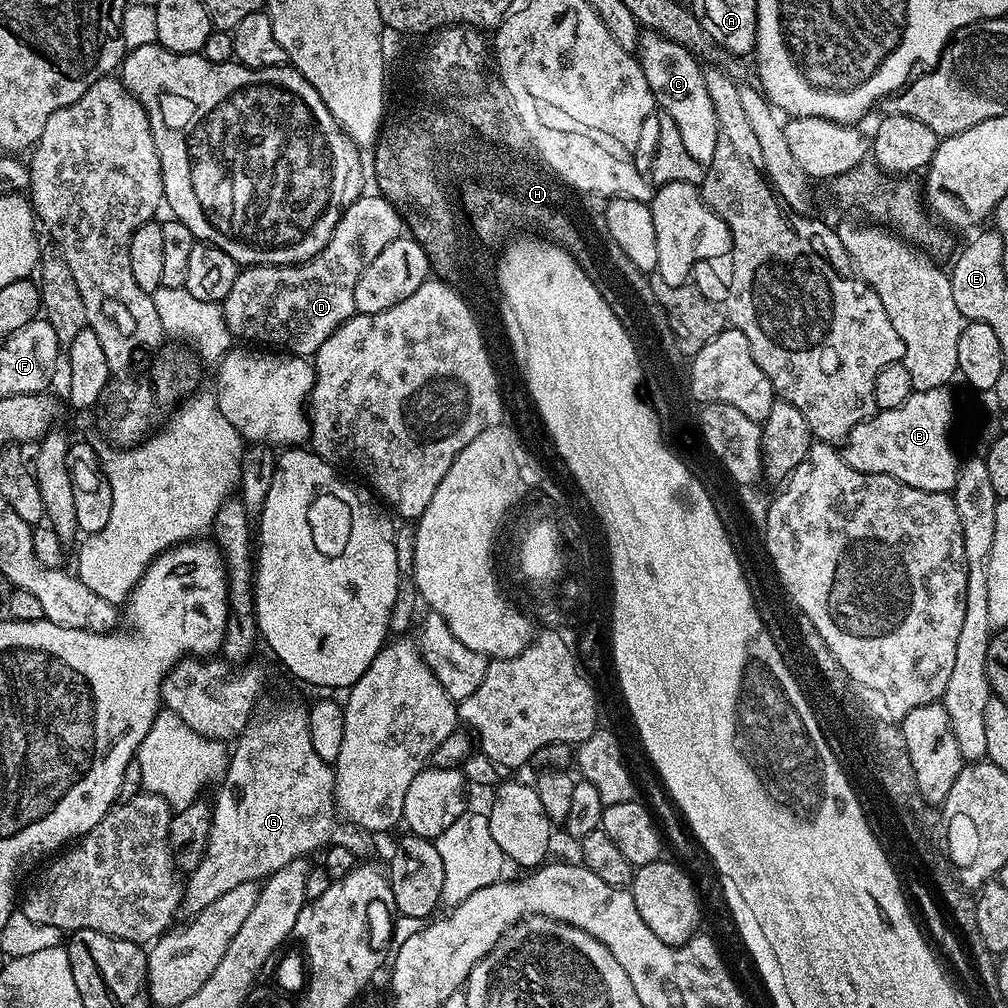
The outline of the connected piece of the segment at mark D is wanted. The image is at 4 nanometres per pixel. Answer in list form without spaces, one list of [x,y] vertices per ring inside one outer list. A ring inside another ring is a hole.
[[[379,194],[372,196],[360,196],[356,201],[349,203],[341,212],[338,222],[334,226],[334,234],[330,234],[330,240],[326,242],[326,246],[317,256],[311,256],[310,259],[302,261],[300,264],[253,264],[251,266],[241,267],[238,278],[234,278],[234,286],[230,289],[230,294],[226,294],[226,298],[222,301],[224,309],[224,321],[228,327],[229,333],[233,337],[239,338],[241,341],[252,342],[248,340],[257,340],[257,345],[271,346],[276,350],[287,350],[293,356],[311,357],[322,346],[322,342],[326,342],[326,338],[330,338],[330,334],[334,334],[334,330],[338,330],[338,326],[345,324],[352,316],[356,315],[356,307],[354,306],[354,286],[358,286],[358,278],[362,275],[362,270],[366,270],[366,266],[370,266],[370,262],[374,262],[374,258],[378,258],[378,254],[382,254],[382,250],[386,250],[386,246],[390,246],[390,242],[394,242],[402,234],[402,223],[399,213],[396,212],[394,206],[390,202],[384,200]]]

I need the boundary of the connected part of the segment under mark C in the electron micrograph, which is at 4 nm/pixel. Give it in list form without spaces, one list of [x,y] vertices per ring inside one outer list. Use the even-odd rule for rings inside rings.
[[[651,30],[640,37],[638,59],[657,105],[674,118],[689,153],[699,164],[707,166],[714,158],[714,146],[718,142],[718,118],[714,114],[714,102],[710,102],[710,93],[706,91],[700,60],[690,49]]]

